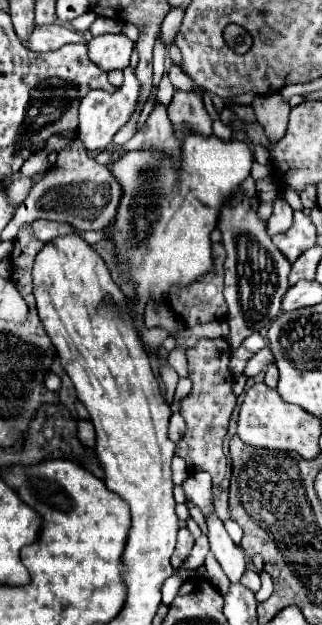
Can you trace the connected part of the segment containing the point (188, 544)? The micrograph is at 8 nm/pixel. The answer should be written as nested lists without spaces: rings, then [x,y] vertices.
[[[181,527],[179,533],[177,533],[177,547],[175,547],[175,553],[173,553],[173,557],[171,557],[171,565],[173,565],[175,571],[183,565],[185,557],[191,553],[193,545],[195,545],[195,541],[193,541],[193,537],[189,535],[187,527]]]

